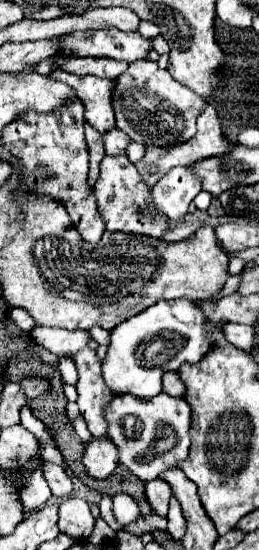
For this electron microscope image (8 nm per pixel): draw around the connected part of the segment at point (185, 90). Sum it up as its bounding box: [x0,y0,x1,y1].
[113,59,207,147]

